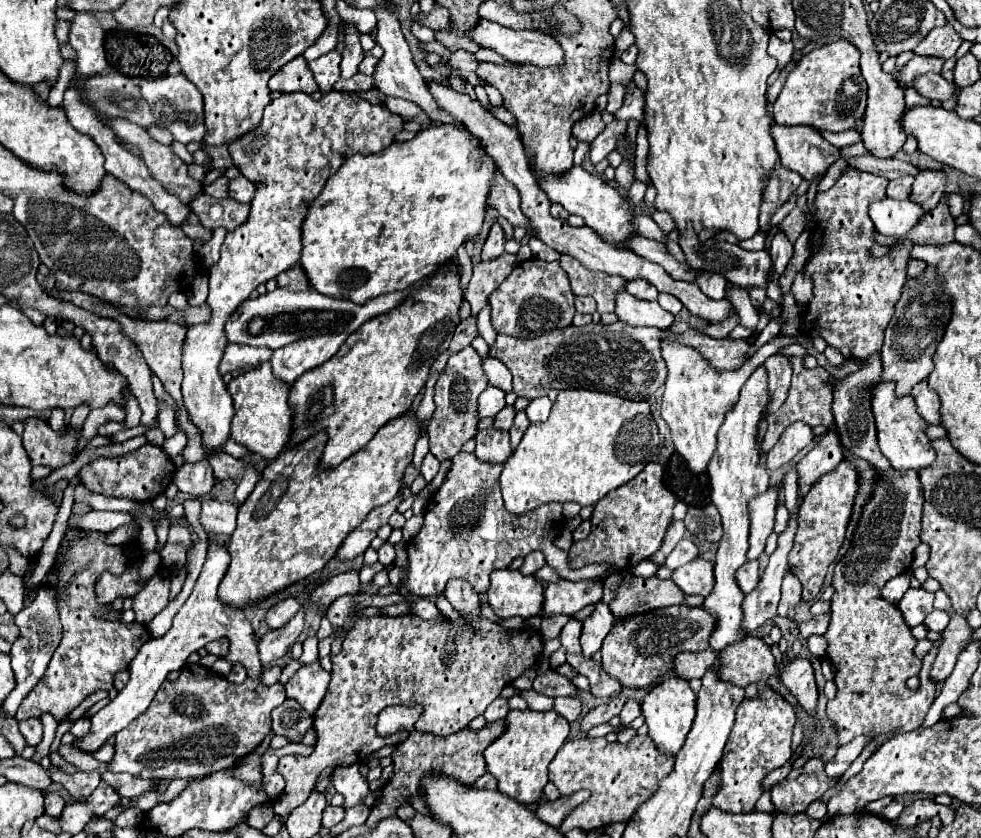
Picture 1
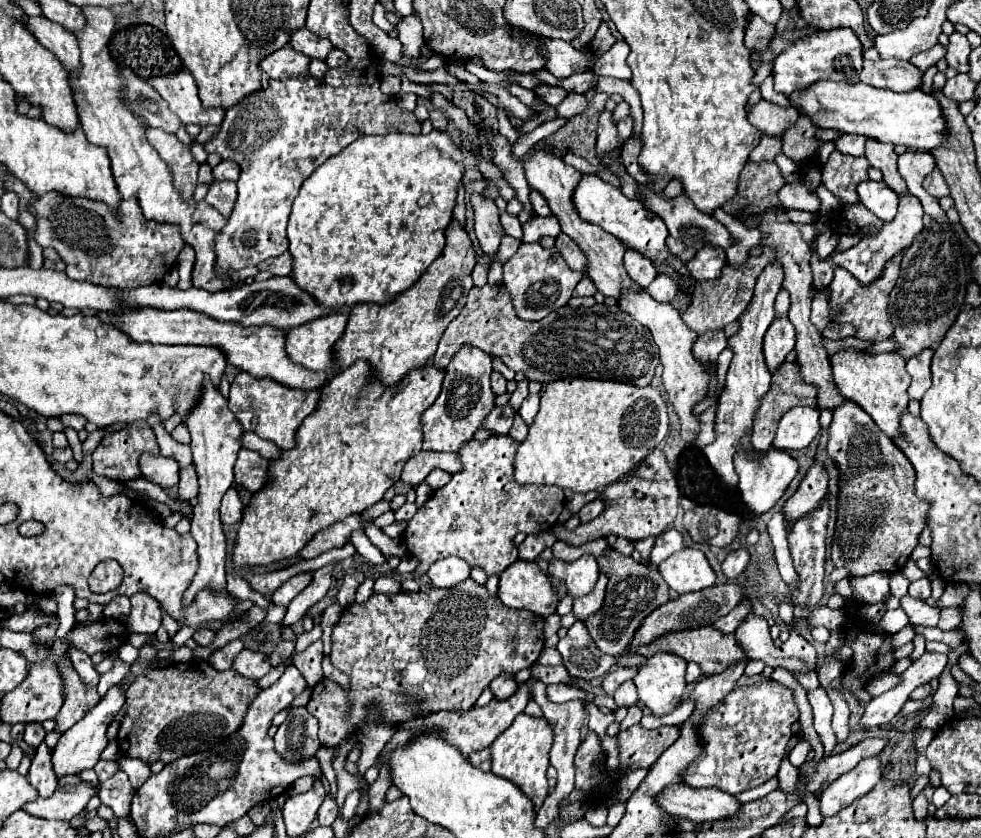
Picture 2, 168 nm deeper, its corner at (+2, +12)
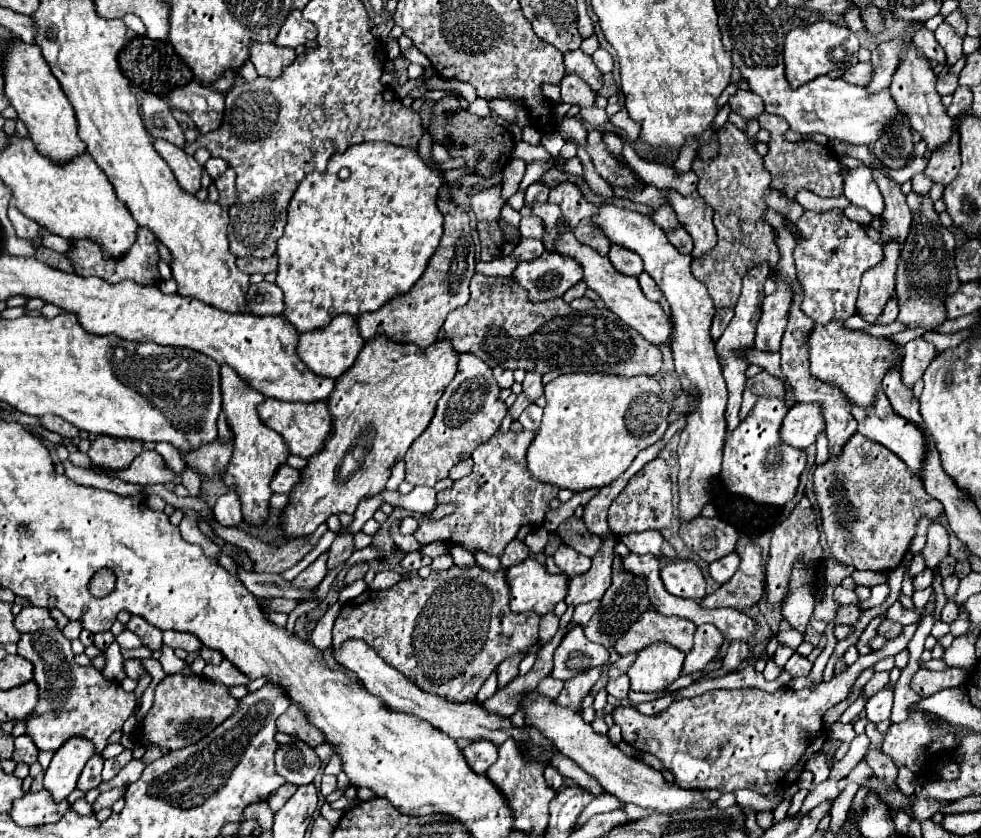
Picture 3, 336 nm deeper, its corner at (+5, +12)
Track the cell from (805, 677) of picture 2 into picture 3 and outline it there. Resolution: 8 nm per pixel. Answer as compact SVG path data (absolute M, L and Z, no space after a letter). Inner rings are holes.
M794 652L790 656L790 660L786 662L784 670L792 676L792 678L800 678L800 676L808 676L810 674L810 668L812 668L812 662L804 656L800 656L798 652Z

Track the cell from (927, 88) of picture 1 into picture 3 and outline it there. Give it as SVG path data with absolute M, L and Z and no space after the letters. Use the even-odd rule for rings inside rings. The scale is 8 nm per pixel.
M860 62L854 68L848 68L842 76L848 84L856 84L856 86L866 86L868 80L872 80L872 64L870 62Z

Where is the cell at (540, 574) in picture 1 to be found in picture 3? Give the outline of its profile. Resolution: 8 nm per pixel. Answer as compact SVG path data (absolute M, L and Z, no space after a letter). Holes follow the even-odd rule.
M542 526L542 528L534 530L534 532L530 532L524 542L526 542L526 546L530 548L532 554L540 554L540 552L544 552L544 548L548 544L548 530Z

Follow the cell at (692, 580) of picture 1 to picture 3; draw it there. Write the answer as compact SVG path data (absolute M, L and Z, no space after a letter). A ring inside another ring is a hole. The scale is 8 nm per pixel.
M688 558L672 560L672 564L662 566L662 582L666 590L674 596L702 600L706 596L706 582L702 576L702 568Z

